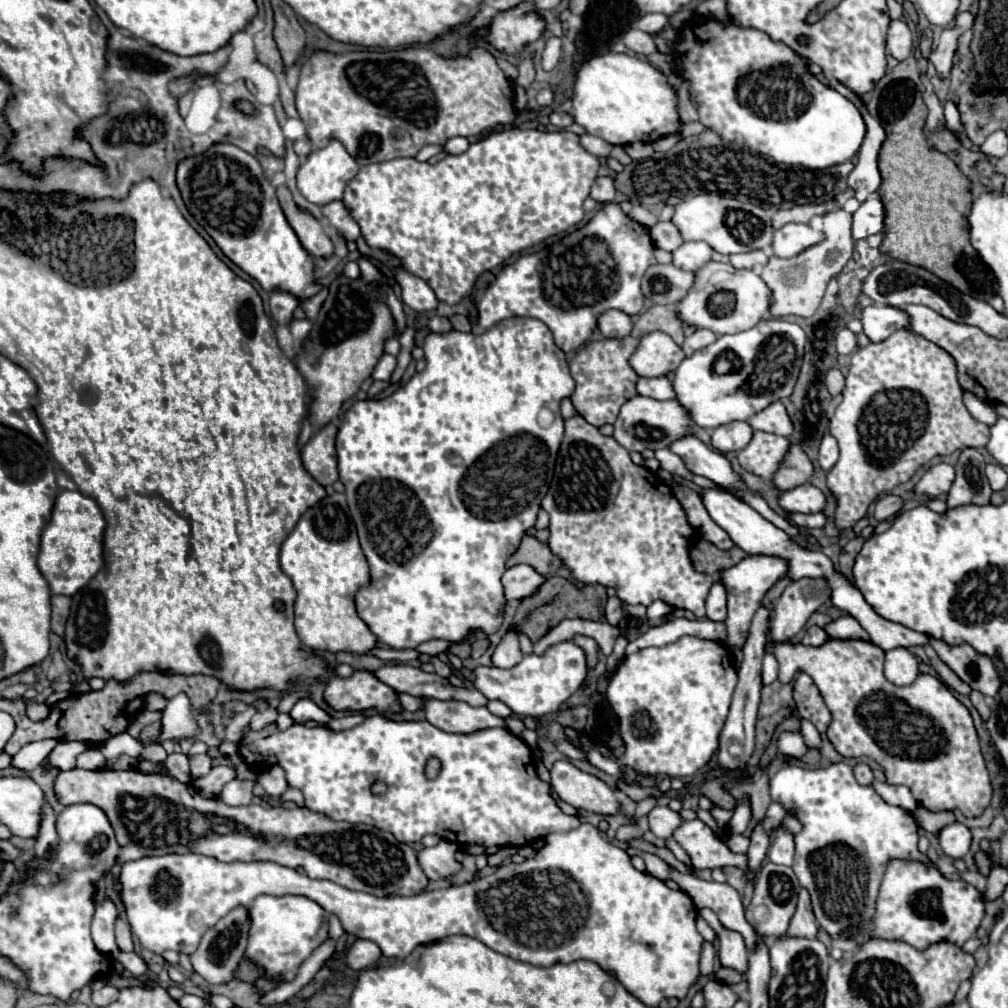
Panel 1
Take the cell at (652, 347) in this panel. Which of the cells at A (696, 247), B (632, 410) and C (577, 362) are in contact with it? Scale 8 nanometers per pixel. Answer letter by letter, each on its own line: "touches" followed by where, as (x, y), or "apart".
A: apart
B: apart
C: touches (630, 356)

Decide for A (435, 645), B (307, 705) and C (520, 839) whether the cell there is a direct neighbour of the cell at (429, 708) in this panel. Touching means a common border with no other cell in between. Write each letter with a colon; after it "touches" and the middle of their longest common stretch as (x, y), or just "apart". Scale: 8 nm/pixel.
A: apart
B: apart
C: touches (463, 732)

